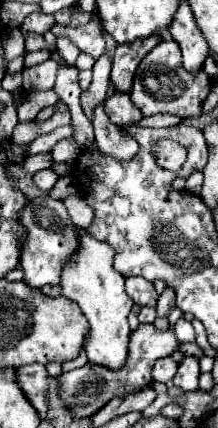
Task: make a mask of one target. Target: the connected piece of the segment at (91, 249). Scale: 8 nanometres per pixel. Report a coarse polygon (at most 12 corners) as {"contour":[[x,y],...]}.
{"contour":[[80,228],[62,294],[90,324],[88,362],[120,370],[134,302],[114,250]]}

